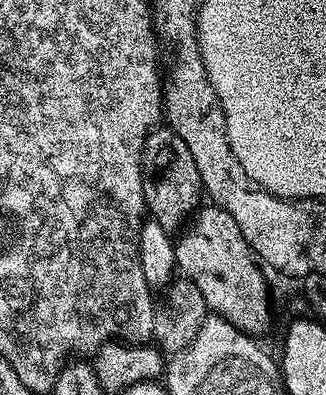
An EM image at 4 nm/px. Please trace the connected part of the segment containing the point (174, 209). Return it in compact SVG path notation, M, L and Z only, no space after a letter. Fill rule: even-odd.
M168 125L155 127L144 141L142 196L146 202L149 218L171 233L177 232L183 226L182 218L185 215L193 216L203 202L204 192L200 172L196 169L196 161L192 161L192 152Z

